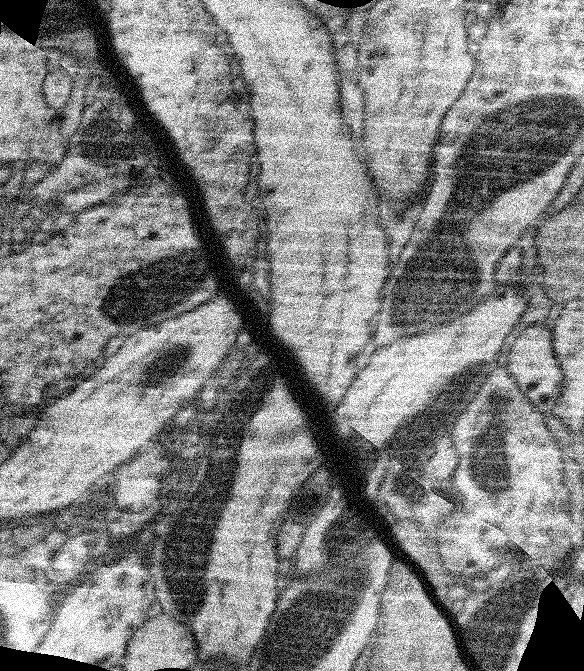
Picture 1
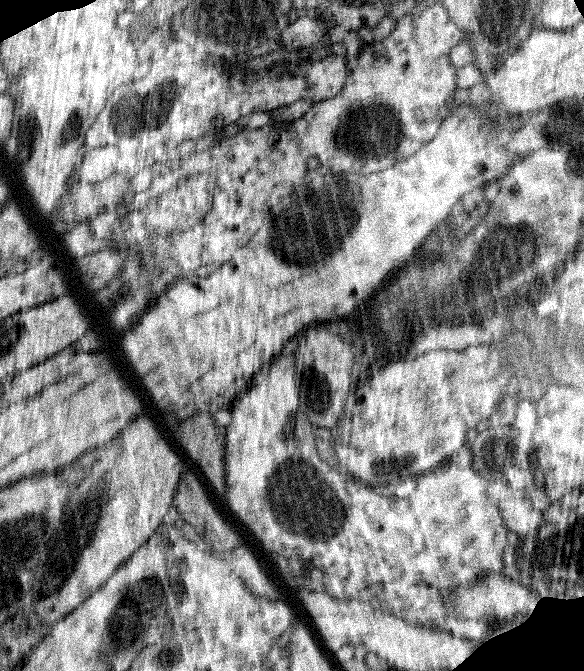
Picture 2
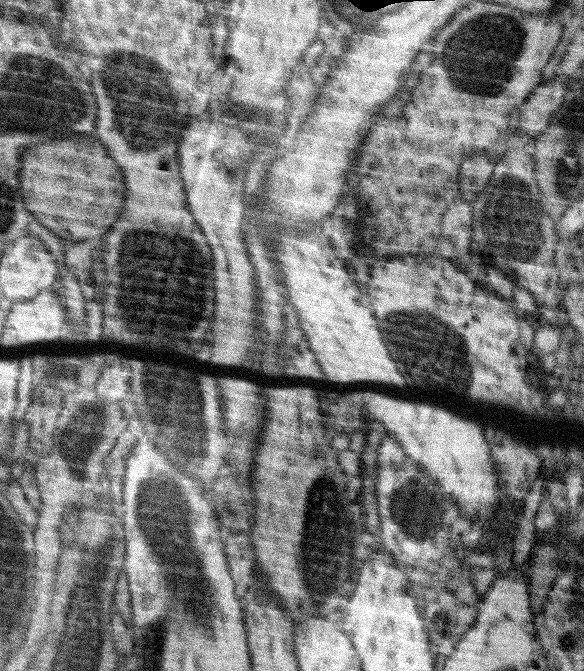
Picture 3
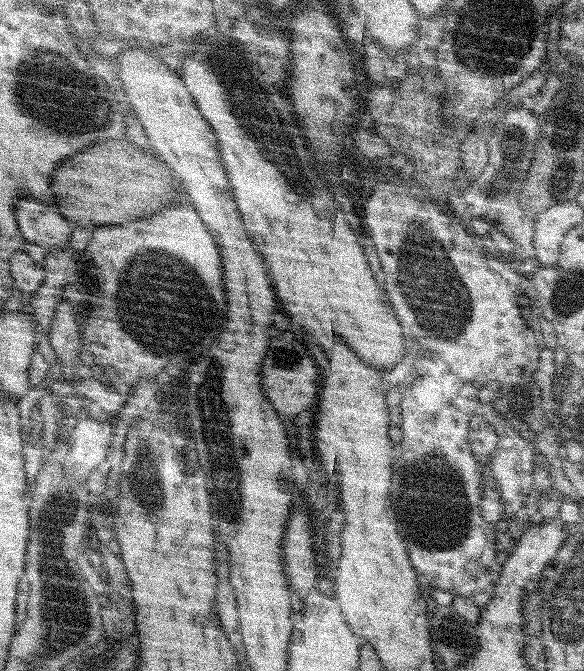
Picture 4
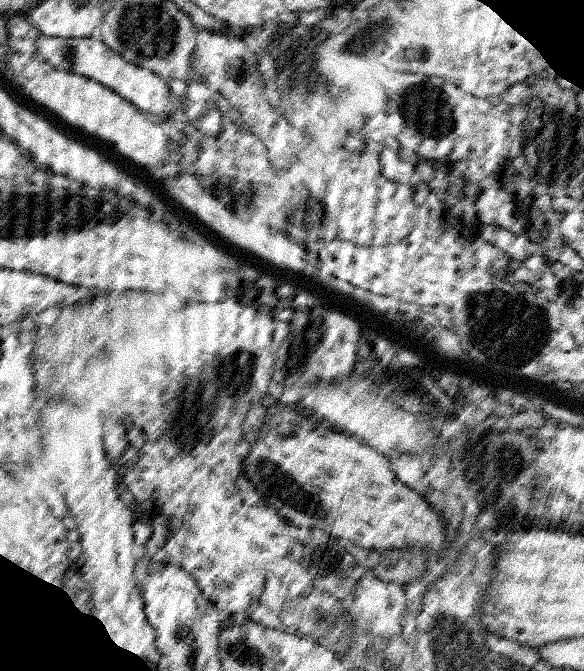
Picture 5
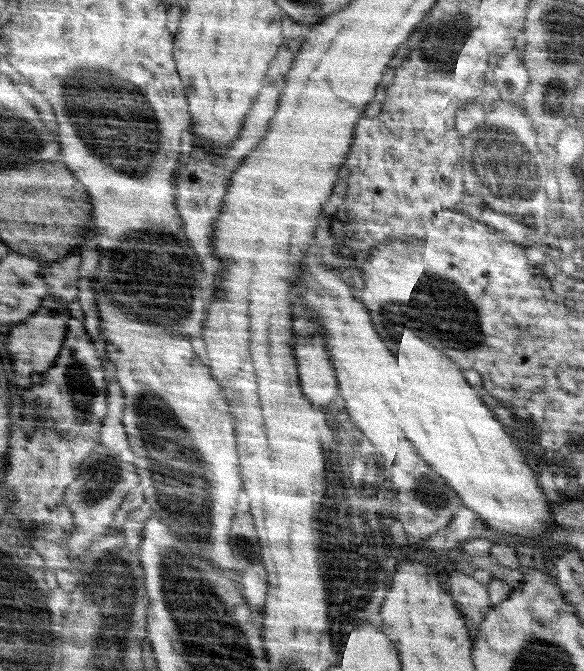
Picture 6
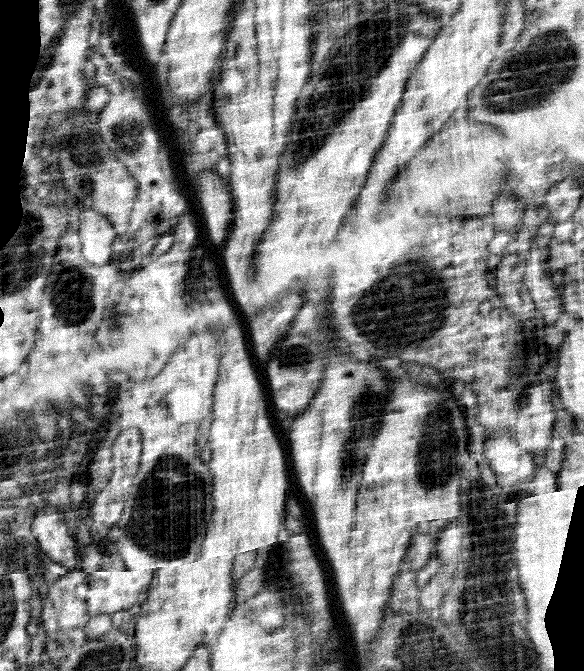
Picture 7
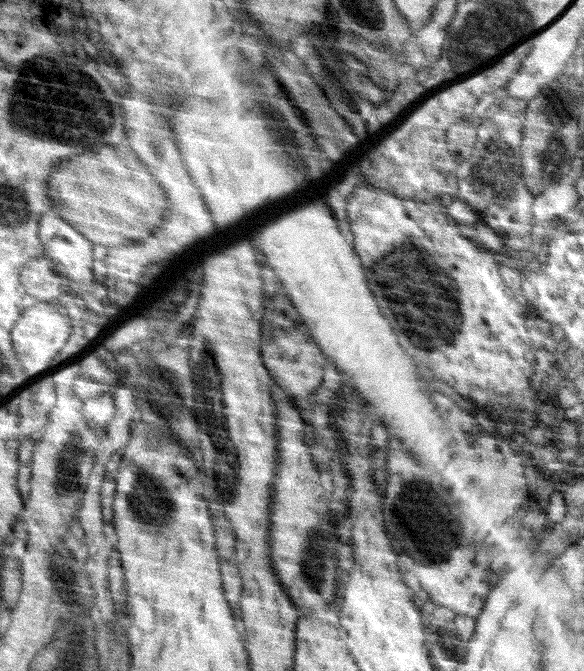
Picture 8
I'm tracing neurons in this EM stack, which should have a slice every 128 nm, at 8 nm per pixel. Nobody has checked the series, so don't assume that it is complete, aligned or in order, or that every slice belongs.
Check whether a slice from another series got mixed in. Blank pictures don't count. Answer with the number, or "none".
none

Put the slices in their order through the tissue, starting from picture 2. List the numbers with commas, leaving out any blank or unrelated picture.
2, 5, 7, 4, 8, 3, 6, 1

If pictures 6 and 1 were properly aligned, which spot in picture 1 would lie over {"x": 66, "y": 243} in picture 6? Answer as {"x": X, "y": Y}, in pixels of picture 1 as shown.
{"x": 531, "y": 282}

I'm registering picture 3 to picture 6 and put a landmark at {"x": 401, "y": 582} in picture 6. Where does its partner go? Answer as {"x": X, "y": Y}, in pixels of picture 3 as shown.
{"x": 370, "y": 596}

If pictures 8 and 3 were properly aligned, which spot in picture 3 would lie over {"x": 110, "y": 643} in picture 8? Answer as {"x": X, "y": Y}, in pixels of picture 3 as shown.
{"x": 115, "y": 634}

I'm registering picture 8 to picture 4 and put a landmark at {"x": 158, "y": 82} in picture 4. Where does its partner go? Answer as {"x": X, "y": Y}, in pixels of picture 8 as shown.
{"x": 174, "y": 88}

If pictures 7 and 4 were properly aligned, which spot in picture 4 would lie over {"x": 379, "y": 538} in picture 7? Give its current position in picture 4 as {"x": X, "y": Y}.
{"x": 152, "y": 537}

